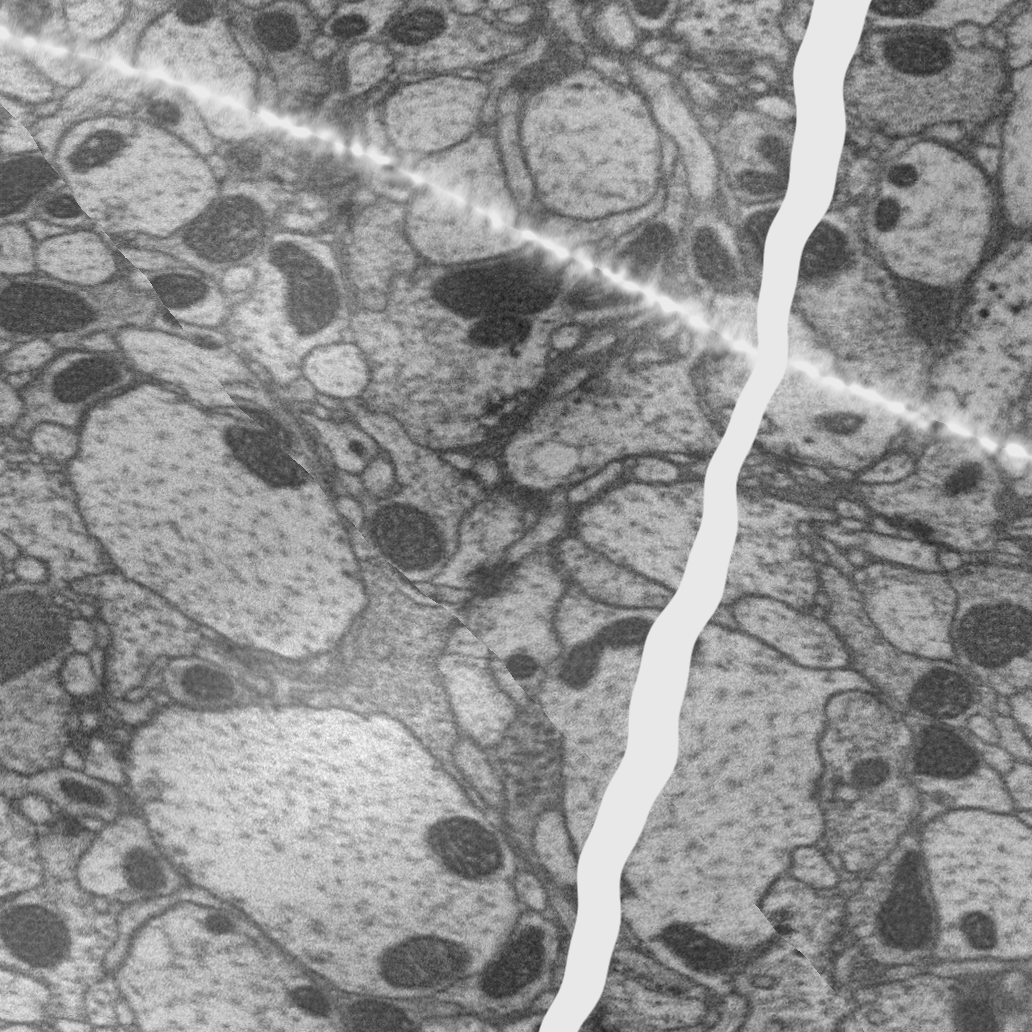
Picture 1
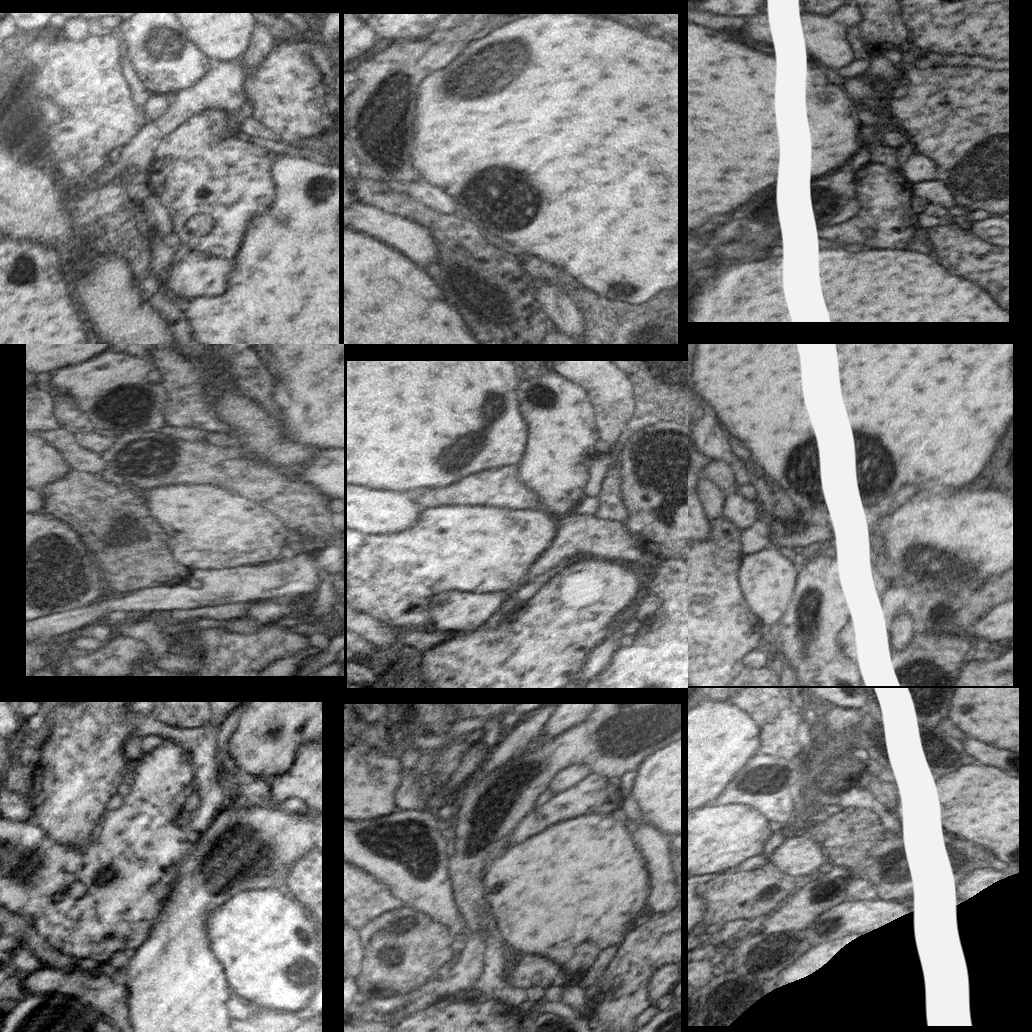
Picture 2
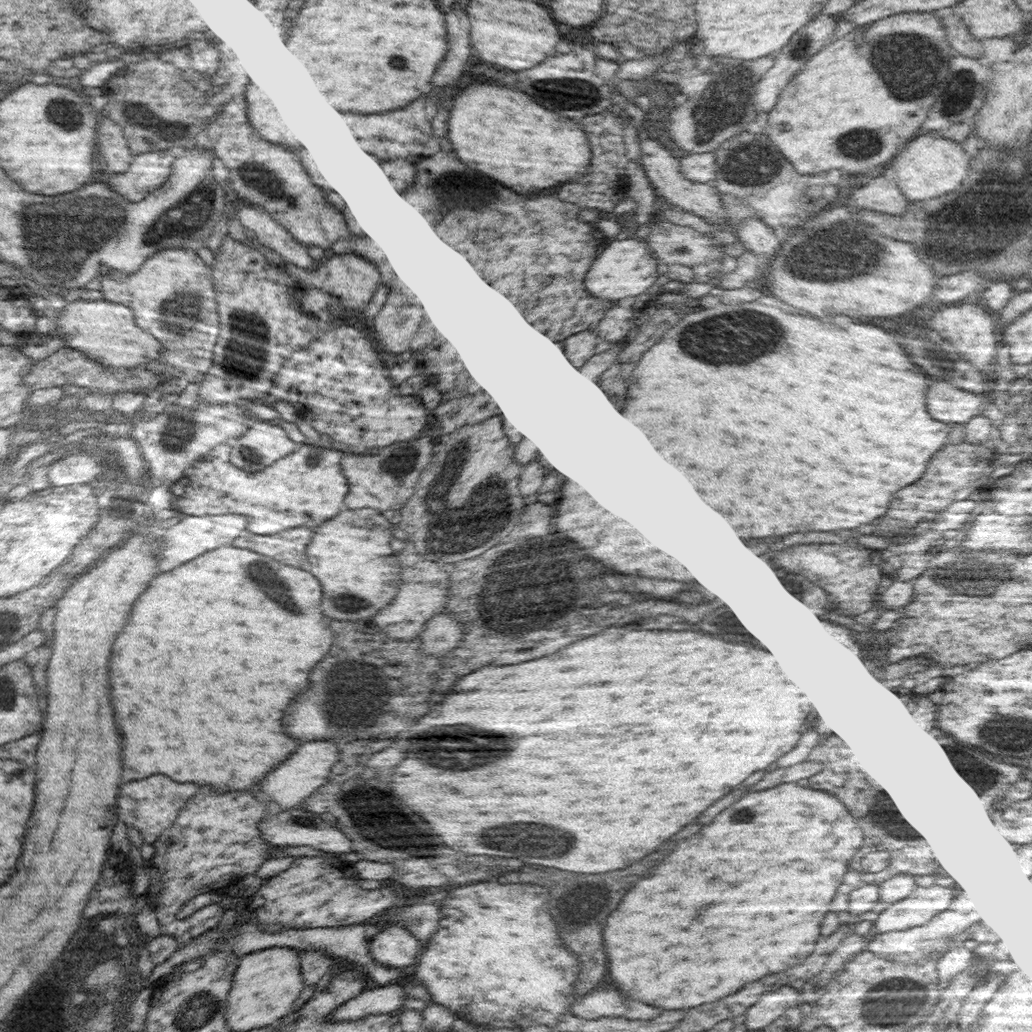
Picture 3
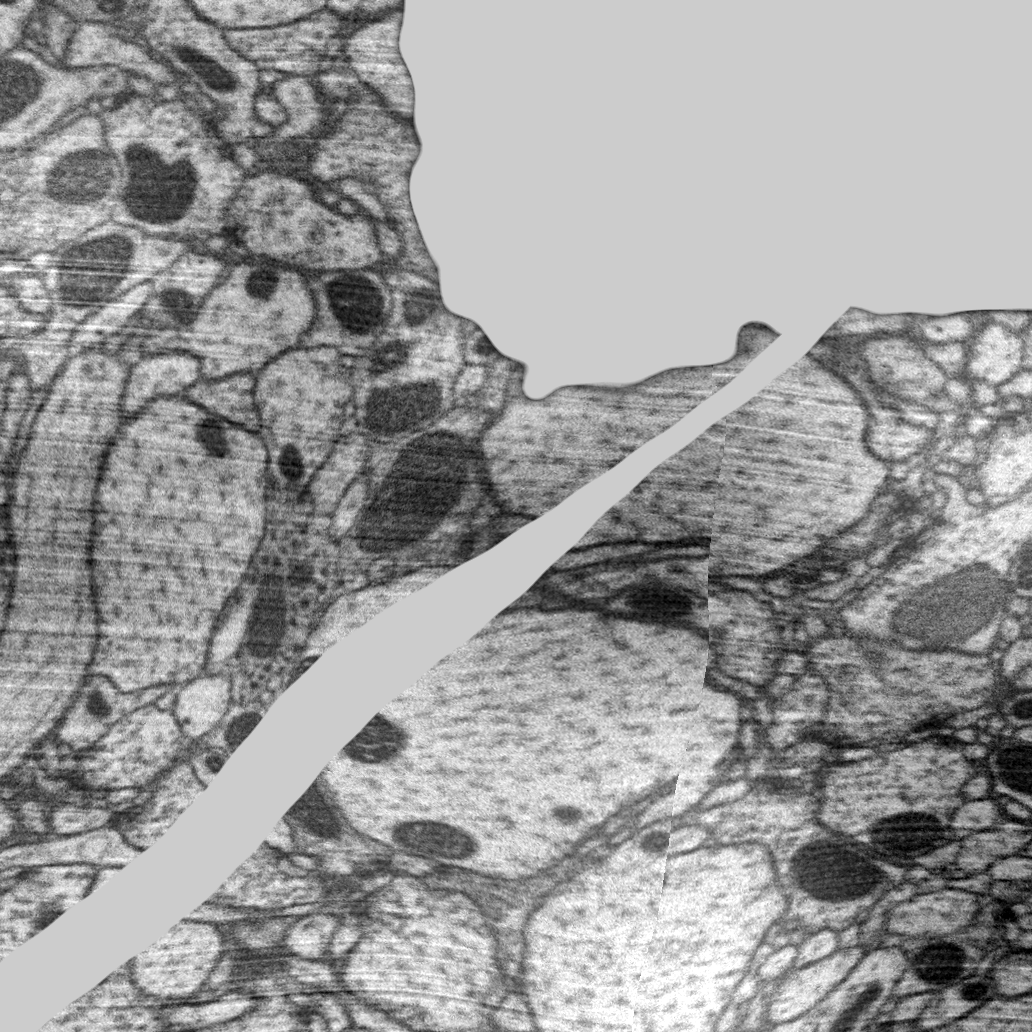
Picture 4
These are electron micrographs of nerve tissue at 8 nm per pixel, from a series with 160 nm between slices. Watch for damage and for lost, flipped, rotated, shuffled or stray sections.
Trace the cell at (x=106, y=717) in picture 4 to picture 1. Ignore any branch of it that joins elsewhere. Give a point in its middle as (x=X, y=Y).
(x=808, y=864)

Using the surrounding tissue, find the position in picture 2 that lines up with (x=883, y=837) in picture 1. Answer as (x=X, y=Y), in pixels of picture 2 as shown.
(x=129, y=333)

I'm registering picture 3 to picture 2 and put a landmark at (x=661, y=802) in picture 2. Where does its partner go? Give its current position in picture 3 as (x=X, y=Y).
(x=466, y=106)

